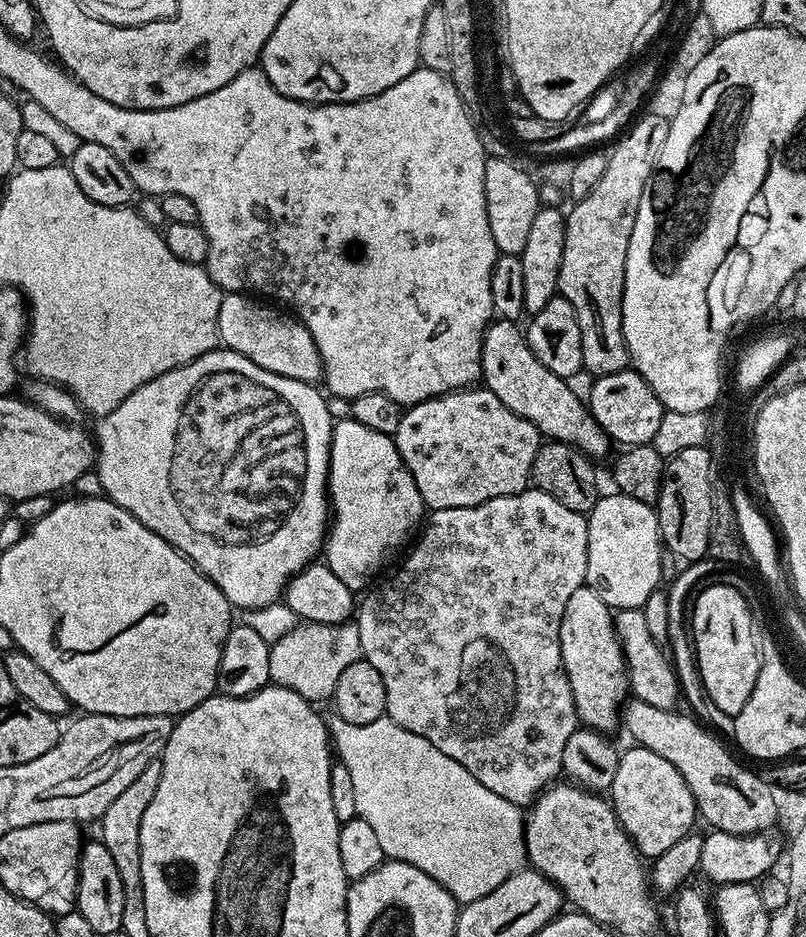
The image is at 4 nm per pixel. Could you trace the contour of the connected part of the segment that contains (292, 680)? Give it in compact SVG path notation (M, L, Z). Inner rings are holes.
M352 622L299 623L288 634L271 643L270 650L270 682L294 690L313 704L329 701L342 671L362 658L361 638Z

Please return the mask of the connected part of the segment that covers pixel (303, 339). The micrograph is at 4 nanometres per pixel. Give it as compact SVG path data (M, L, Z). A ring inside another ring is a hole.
M227 293L222 310L218 310L220 344L242 354L242 358L250 358L250 362L262 366L262 370L270 370L270 374L282 374L282 378L316 384L322 376L322 362L310 332L295 315L276 308L252 294Z

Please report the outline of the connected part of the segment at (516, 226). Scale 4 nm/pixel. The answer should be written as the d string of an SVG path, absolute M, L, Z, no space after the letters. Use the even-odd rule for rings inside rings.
M486 159L486 218L490 218L490 234L494 234L497 253L520 257L522 250L526 250L534 214L541 206L537 181L524 173L515 159Z

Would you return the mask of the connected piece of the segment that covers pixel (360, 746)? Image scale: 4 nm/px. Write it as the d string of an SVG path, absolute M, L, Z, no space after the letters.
M328 714L324 716L324 724L338 762L346 766L354 785L356 815L374 829L387 859L418 866L422 874L430 874L430 878L441 884L460 906L486 898L490 890L498 890L506 878L525 867L528 855L524 845L526 812L521 805L506 802L502 794L494 794L494 790L482 786L466 766L442 754L438 746L430 746L426 738L402 730L402 726L387 715L374 722L351 724L341 716Z

